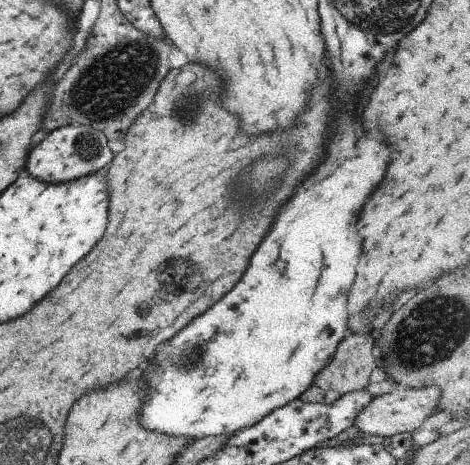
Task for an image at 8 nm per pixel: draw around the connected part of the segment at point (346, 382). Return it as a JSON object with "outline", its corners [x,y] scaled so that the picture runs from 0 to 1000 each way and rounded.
{"outline":[[[734,718],[732,727],[715,746],[709,768],[698,783],[670,809],[666,828],[687,845],[711,839],[721,852],[774,837],[783,826],[783,809],[800,787],[791,770],[789,723],[785,718]]]}

